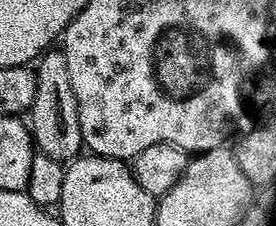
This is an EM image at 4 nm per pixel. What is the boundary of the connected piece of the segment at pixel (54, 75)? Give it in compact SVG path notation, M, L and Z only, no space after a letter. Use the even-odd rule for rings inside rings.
M48 51L35 66L38 91L34 91L34 103L30 110L30 128L35 148L41 154L61 163L81 156L84 149L82 127L78 123L78 99L74 99L74 87L70 87L70 70L66 68L66 55L62 51Z

